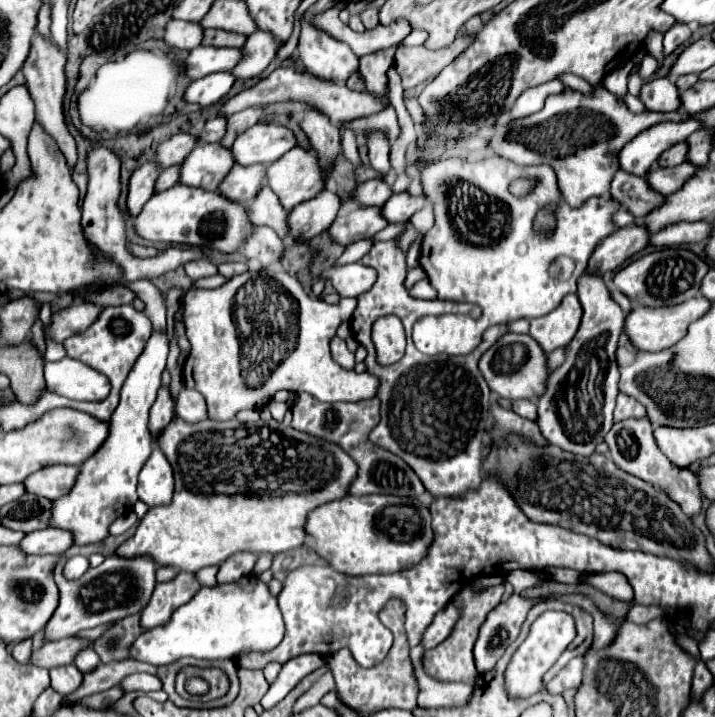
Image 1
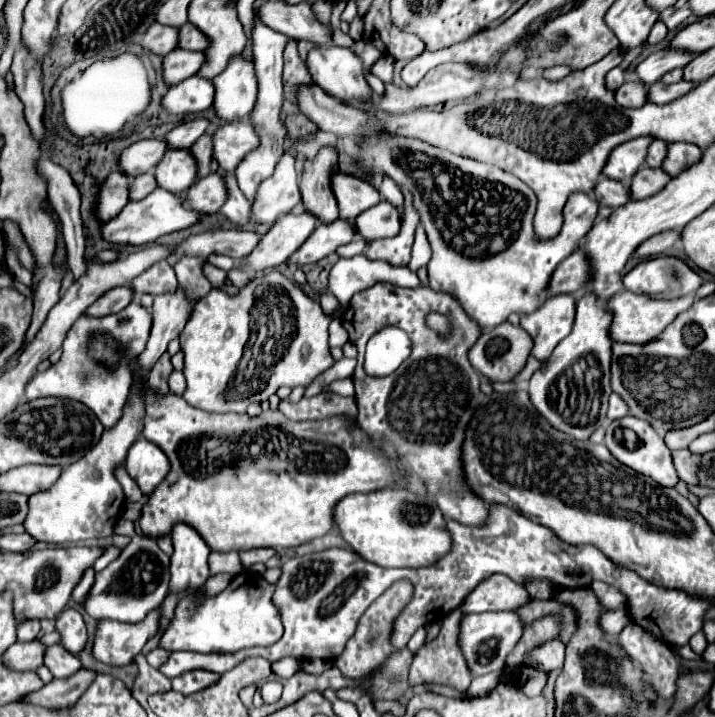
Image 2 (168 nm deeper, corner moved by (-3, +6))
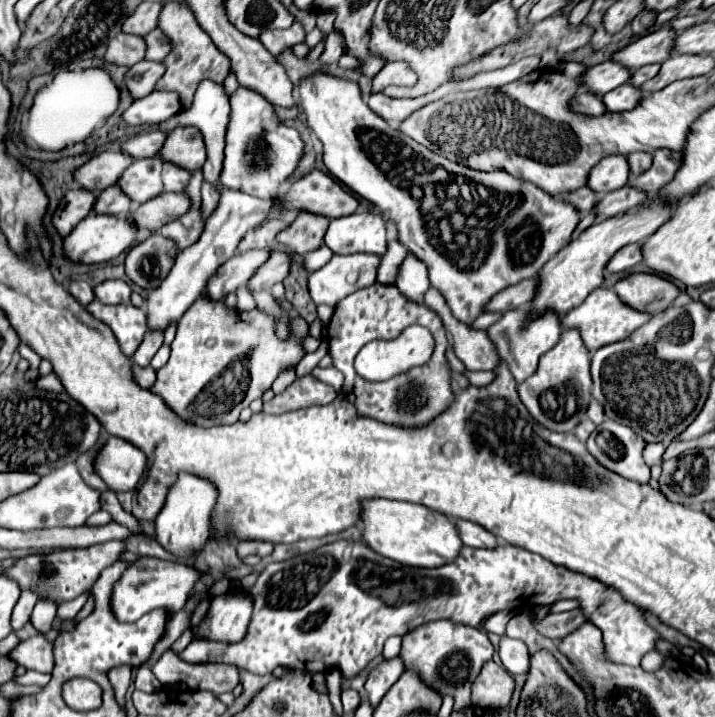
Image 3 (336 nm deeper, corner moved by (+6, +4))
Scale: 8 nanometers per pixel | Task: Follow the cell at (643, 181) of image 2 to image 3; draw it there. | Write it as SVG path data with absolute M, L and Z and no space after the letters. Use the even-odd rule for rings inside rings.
M624 186L620 190L614 190L614 192L600 196L600 204L596 204L594 212L596 212L598 220L606 220L606 218L636 210L638 204L642 204L646 198L648 198L646 192L638 192L634 188Z

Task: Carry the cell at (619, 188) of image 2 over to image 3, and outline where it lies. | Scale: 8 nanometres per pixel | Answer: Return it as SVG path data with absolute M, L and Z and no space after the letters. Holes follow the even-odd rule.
M584 186L574 192L568 192L564 196L564 200L568 200L568 204L572 204L578 212L590 212L596 204L596 194L588 186Z

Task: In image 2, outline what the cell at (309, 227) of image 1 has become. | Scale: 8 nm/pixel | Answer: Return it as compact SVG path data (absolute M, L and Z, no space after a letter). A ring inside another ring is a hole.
M283 214L269 228L269 232L261 238L257 248L247 256L253 270L271 270L291 258L293 252L301 248L301 244L315 230L319 220L313 214Z

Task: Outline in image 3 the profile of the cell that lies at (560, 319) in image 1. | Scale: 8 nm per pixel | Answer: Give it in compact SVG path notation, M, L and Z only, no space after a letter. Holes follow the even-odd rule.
M508 310L504 312L504 316L494 322L492 326L486 328L490 340L494 340L496 350L500 356L504 356L504 360L510 366L510 372L514 374L516 382L524 382L528 376L532 376L538 368L538 358L542 354L546 354L552 346L556 346L562 330L560 330L560 318L554 312L546 312L544 316L530 320L530 312L528 310Z

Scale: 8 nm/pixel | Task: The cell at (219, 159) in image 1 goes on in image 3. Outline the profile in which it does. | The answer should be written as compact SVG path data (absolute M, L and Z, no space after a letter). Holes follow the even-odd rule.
M160 158L134 160L116 182L120 190L134 202L144 204L162 194L162 162Z

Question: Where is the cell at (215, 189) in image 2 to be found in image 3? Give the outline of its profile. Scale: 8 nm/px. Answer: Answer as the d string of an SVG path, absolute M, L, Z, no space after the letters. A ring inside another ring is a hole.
M160 194L154 200L140 204L130 212L132 224L142 232L156 232L166 222L186 214L190 208L190 200L186 194Z

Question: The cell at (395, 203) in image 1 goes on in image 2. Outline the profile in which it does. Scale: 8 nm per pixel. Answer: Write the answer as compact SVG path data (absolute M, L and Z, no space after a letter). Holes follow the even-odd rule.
M379 202L357 216L355 228L357 234L367 242L395 236L399 232L399 210L391 202Z

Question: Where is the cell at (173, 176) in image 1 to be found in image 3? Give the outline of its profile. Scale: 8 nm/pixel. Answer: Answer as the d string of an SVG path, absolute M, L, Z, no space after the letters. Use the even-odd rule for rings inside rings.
M112 186L96 196L96 206L92 210L96 214L126 218L130 214L130 200L120 192L118 186Z

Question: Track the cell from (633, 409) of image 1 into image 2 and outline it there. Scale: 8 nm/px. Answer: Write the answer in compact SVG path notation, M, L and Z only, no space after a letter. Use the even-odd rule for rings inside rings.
M611 394L609 398L609 420L617 420L617 418L623 418L629 414L629 406L625 404L625 400L619 396L619 394Z

